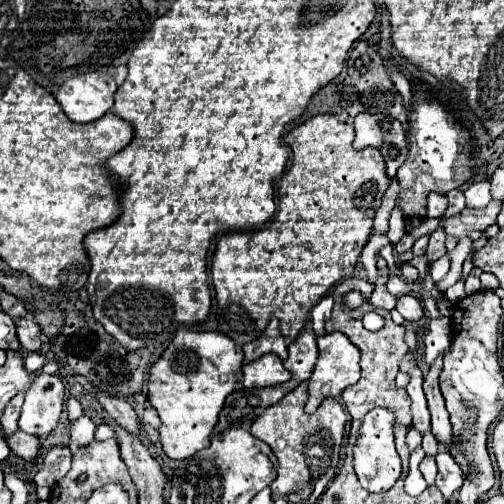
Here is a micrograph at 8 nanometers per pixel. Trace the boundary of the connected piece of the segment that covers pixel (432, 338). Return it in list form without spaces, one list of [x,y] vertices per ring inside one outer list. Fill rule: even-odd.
[[[436,317],[430,321],[428,331],[424,335],[424,361],[430,365],[444,347],[452,341],[452,321],[448,317]]]

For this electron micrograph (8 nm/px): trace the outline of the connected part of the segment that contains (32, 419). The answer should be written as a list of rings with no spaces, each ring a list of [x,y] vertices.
[[[56,375],[34,377],[28,389],[18,427],[34,437],[46,437],[56,429],[58,417],[64,411],[64,383]]]

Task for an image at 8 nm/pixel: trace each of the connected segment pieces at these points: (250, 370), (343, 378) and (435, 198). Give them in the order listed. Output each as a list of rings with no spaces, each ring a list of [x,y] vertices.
[[[266,353],[260,359],[242,365],[242,385],[244,387],[270,387],[280,385],[290,379],[276,353]]]
[[[326,333],[318,337],[318,363],[312,371],[312,377],[308,379],[308,401],[306,411],[314,413],[322,399],[326,397],[340,397],[342,391],[350,385],[354,385],[360,379],[360,351],[356,345],[350,343],[350,339],[342,333]]]
[[[438,193],[428,195],[428,217],[444,217],[446,209],[448,209],[446,195],[438,195]]]

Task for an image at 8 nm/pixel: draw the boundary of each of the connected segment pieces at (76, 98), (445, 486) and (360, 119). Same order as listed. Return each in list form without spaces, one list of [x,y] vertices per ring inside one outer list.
[[[94,71],[70,77],[56,93],[62,111],[74,123],[90,123],[106,115],[114,105],[118,85],[112,75]]]
[[[447,451],[438,452],[435,461],[438,468],[436,487],[442,491],[442,495],[446,495],[446,499],[450,499],[452,493],[462,487],[462,469],[454,463],[454,459]]]
[[[360,113],[354,119],[354,147],[376,147],[380,149],[384,161],[386,161],[386,175],[392,179],[396,177],[398,167],[404,163],[408,155],[408,143],[404,127],[398,119],[392,119],[384,113]]]

